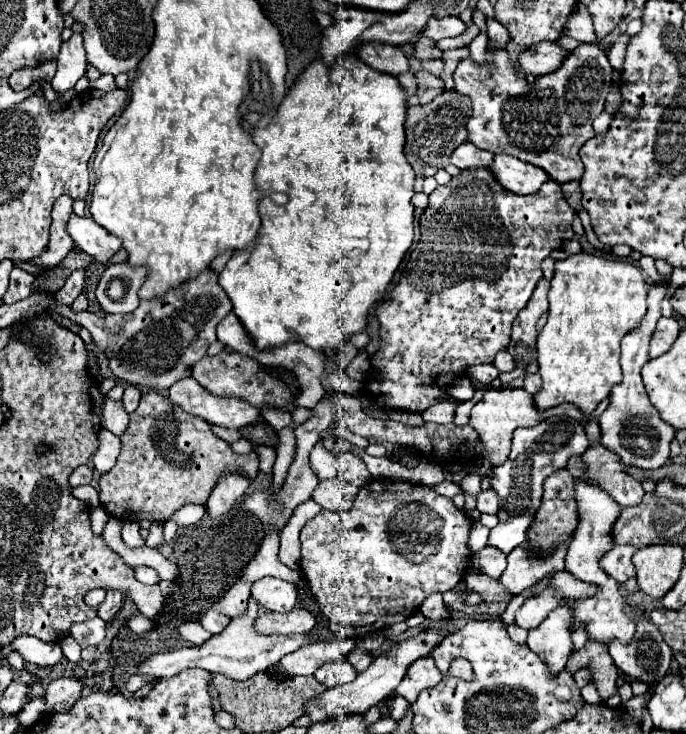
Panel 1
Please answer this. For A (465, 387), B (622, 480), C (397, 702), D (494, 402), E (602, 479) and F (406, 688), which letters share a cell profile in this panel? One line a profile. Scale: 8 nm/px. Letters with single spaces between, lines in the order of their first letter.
A
B E
C
D
F

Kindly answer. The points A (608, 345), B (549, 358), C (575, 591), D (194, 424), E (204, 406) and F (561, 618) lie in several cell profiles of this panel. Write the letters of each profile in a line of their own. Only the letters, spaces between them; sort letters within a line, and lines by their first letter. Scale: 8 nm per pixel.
A B
C
D
E
F

